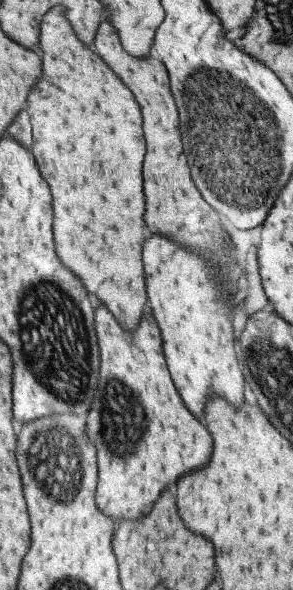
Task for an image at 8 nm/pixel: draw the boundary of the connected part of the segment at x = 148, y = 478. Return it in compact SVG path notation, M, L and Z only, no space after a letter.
M96 305L94 325L100 349L100 377L96 387L96 397L92 399L92 407L86 413L86 437L96 449L98 463L98 485L96 485L96 507L107 515L114 523L121 519L140 519L146 515L154 501L159 498L160 491L166 489L172 481L190 473L210 459L210 435L202 420L194 417L182 403L175 385L171 380L157 323L153 315L142 315L142 323L138 323L133 333L126 335L112 315Z

